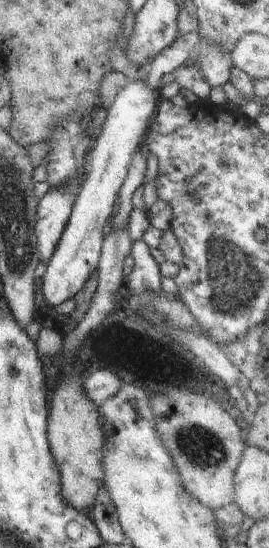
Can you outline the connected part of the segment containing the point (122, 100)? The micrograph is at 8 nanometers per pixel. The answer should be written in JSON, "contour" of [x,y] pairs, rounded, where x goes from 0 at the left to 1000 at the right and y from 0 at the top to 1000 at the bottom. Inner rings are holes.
{"contour":[[[483,144],[476,155],[424,179],[375,246],[349,257],[327,286],[323,325],[305,336],[283,370],[268,380],[253,407],[216,438],[175,491],[152,509],[156,553],[201,562],[253,546],[268,546],[320,520],[320,511],[346,491],[361,491],[375,467],[375,447],[390,434],[379,416],[431,389],[442,363],[439,350],[468,327],[476,307],[498,279],[517,272],[528,250],[576,212],[580,173],[520,148]]]}

